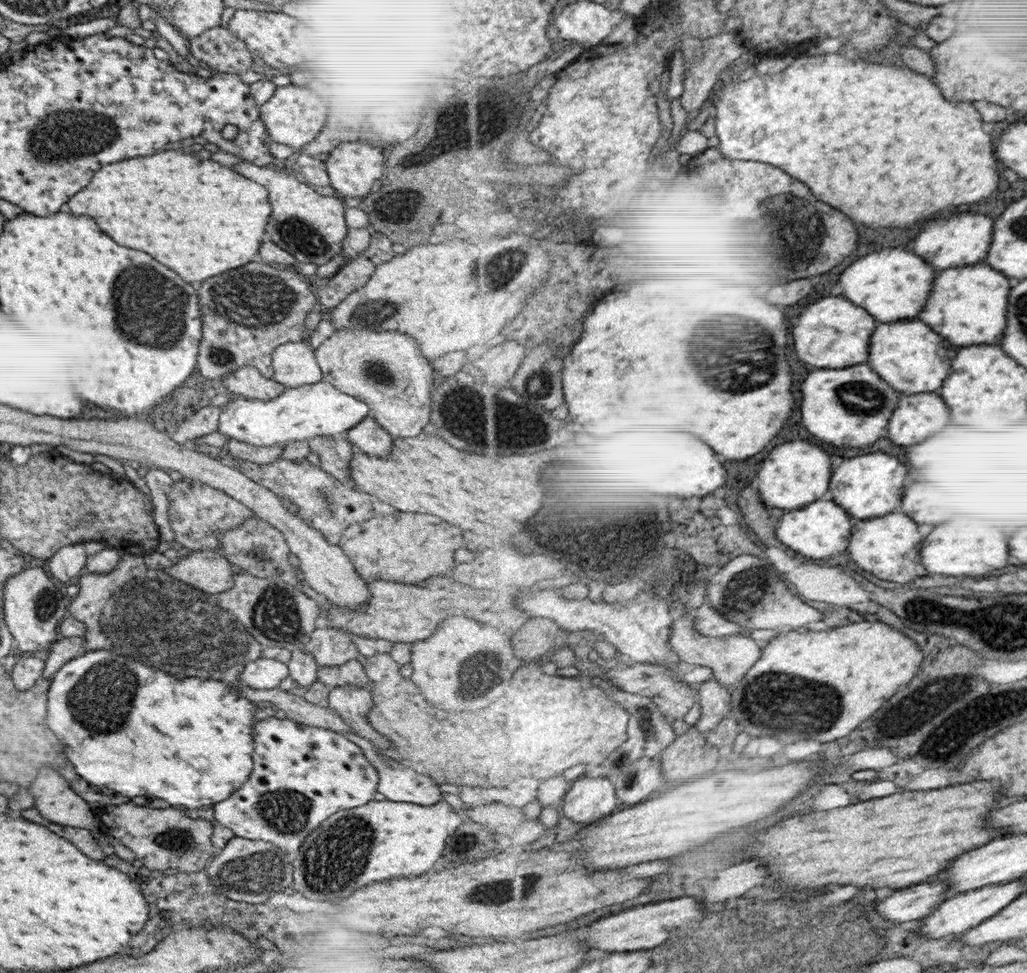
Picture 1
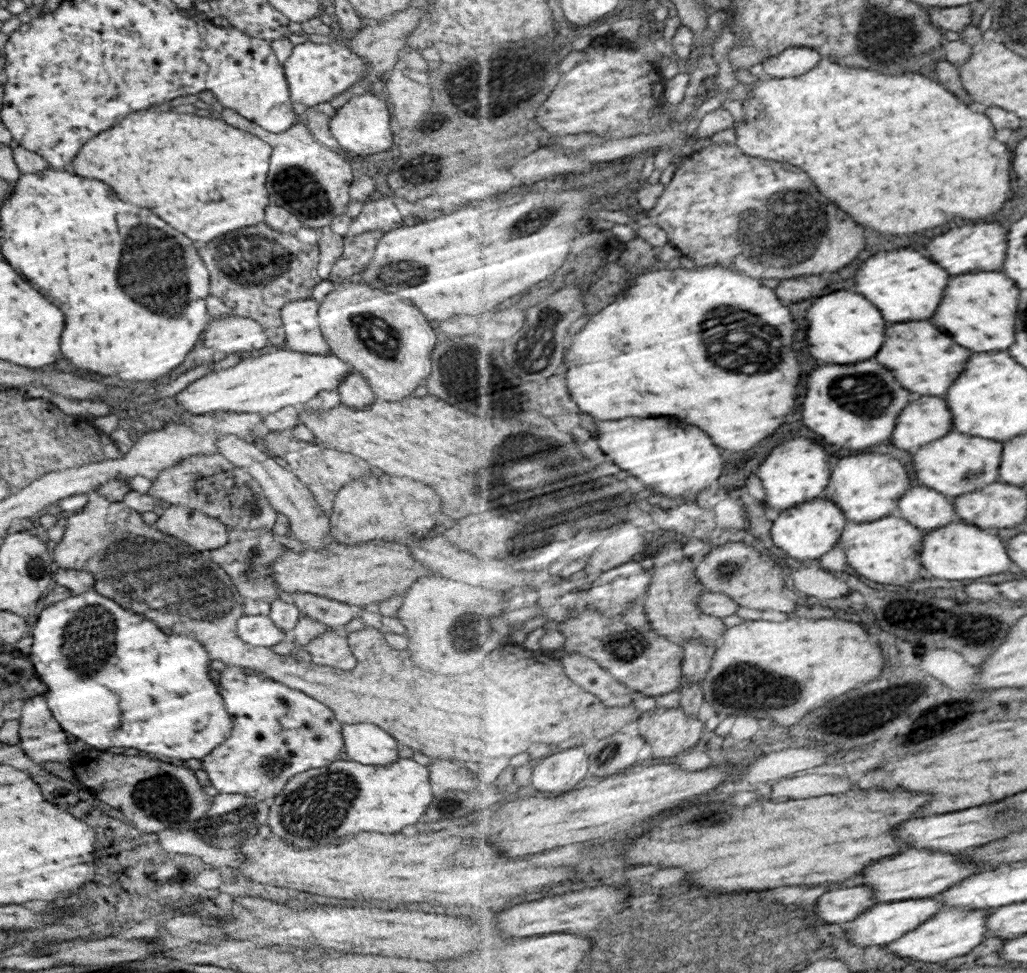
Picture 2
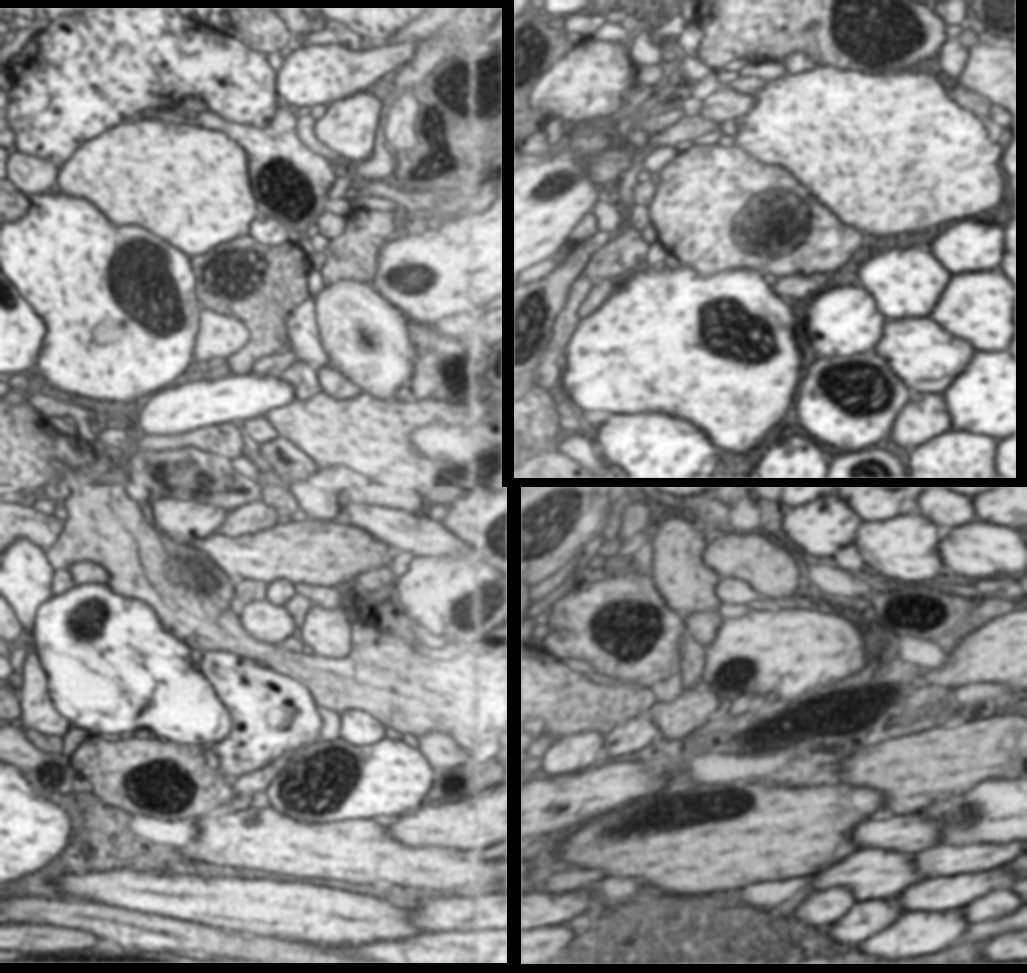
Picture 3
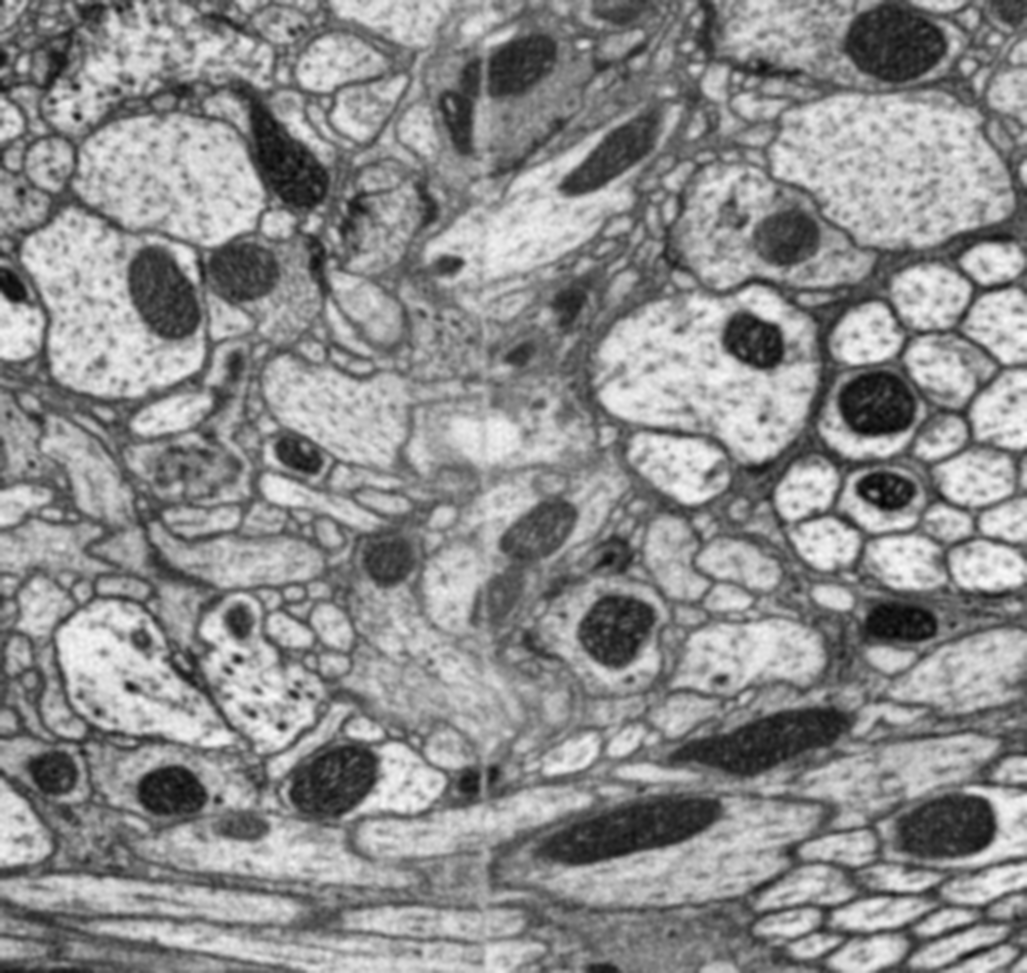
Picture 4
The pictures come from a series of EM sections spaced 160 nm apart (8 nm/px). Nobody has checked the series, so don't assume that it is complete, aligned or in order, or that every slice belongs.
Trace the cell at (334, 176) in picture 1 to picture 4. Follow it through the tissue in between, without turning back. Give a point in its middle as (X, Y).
(359, 111)

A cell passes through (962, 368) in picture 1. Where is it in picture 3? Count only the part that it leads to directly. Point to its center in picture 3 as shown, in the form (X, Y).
(997, 397)

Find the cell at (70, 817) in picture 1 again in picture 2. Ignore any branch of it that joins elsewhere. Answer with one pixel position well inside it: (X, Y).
(42, 739)

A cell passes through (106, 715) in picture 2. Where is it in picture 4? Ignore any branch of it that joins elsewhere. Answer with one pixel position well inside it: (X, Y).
(123, 689)

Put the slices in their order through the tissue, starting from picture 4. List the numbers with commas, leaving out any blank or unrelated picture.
4, 3, 2, 1

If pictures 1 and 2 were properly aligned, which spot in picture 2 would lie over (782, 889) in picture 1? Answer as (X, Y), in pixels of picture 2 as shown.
(749, 878)

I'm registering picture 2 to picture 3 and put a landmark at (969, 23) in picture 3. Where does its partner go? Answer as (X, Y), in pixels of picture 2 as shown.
(980, 32)

